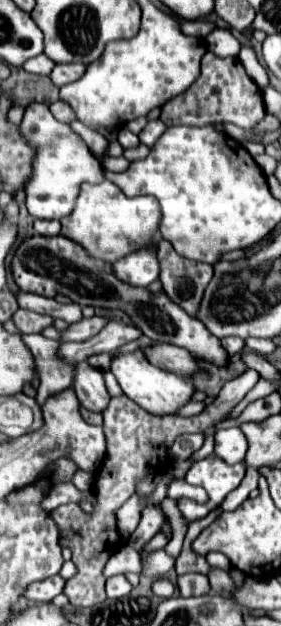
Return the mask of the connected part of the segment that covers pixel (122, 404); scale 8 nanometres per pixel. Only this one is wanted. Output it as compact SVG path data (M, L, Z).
M247 368L241 376L233 378L223 386L219 396L205 406L205 410L197 416L191 418L179 418L179 416L153 416L147 410L143 410L139 404L133 400L119 396L111 398L109 406L103 410L103 430L106 437L107 456L95 472L94 494L97 504L92 513L85 513L79 510L77 504L63 504L55 508L51 514L57 518L57 526L61 526L61 544L69 546L73 550L73 562L77 566L77 576L67 580L63 594L69 598L73 606L93 606L103 602L105 596L105 580L103 580L103 566L109 560L109 556L119 548L119 532L117 532L117 522L115 510L125 504L133 494L135 494L135 482L144 476L142 465L146 465L146 475L151 470L157 468L167 468L169 466L169 456L167 448L173 444L173 440L179 434L187 432L203 432L205 428L221 422L227 412L239 404L245 394L259 382L259 372L253 368Z

